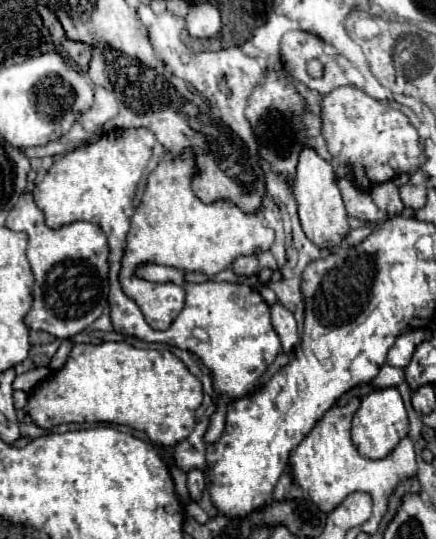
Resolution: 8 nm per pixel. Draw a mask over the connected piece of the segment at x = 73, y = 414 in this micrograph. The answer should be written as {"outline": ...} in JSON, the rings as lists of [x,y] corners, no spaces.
{"outline":[[[128,342],[76,344],[66,364],[30,392],[28,414],[40,428],[60,422],[110,422],[146,432],[158,444],[174,446],[192,434],[202,398],[202,382],[168,350],[134,348]]]}

